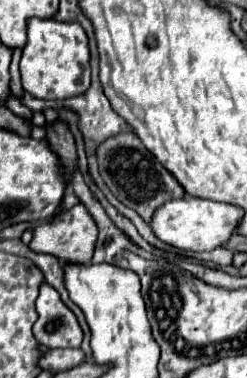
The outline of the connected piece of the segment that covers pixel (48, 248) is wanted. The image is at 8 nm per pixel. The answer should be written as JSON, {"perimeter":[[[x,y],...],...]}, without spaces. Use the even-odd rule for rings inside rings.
{"perimeter":[[[80,203],[80,205],[74,205],[72,209],[58,211],[58,215],[54,215],[52,221],[38,223],[34,227],[34,239],[30,241],[30,249],[38,253],[50,253],[58,257],[62,263],[90,263],[94,255],[96,239],[98,239],[96,221],[88,213],[88,209]]]}

